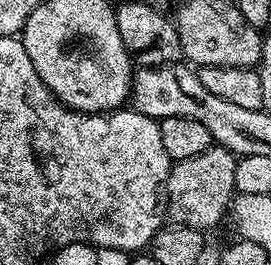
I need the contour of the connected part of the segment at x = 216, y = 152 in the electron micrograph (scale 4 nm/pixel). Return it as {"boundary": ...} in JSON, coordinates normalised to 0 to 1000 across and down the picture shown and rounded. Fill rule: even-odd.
{"boundary":[[[782,543],[738,589],[694,589],[694,604],[642,611],[627,630],[627,657],[613,672],[605,706],[605,777],[620,796],[620,823],[638,849],[723,860],[749,875],[775,875],[775,864],[815,830],[838,819],[856,777],[856,751],[867,743],[863,683],[871,679],[871,619],[878,596],[856,570],[834,566],[801,543]]]}

